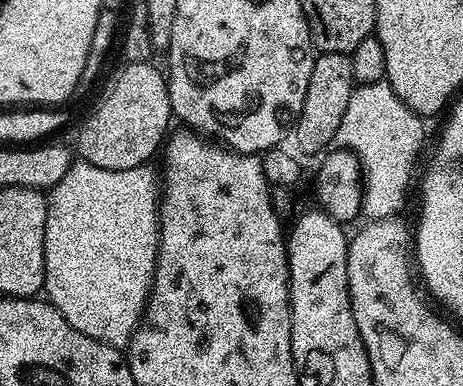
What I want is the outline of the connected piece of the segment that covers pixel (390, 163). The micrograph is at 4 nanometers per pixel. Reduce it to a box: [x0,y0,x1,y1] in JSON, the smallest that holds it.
[335,82,425,219]

